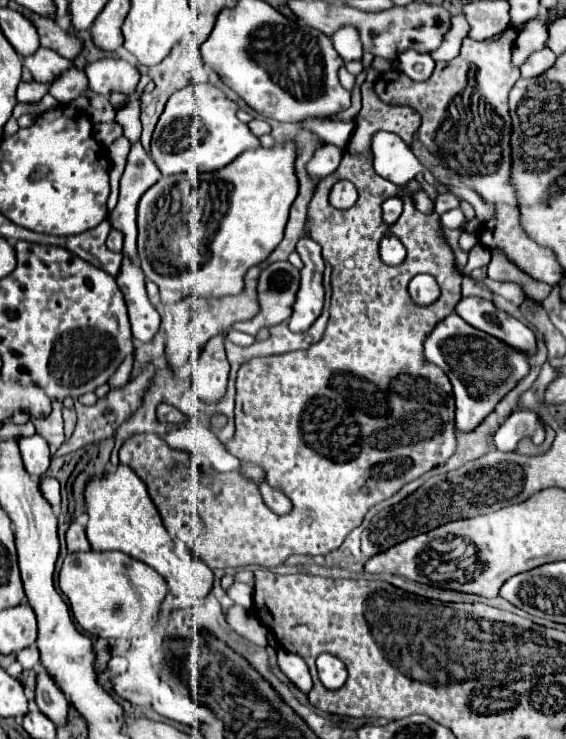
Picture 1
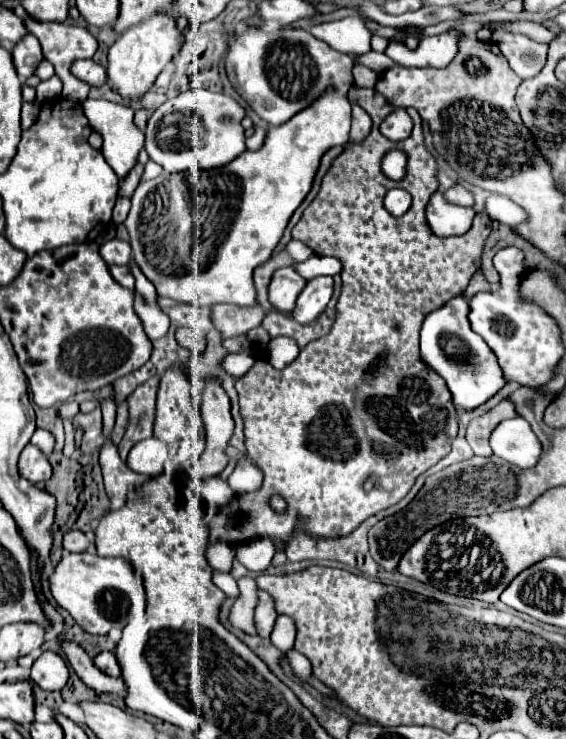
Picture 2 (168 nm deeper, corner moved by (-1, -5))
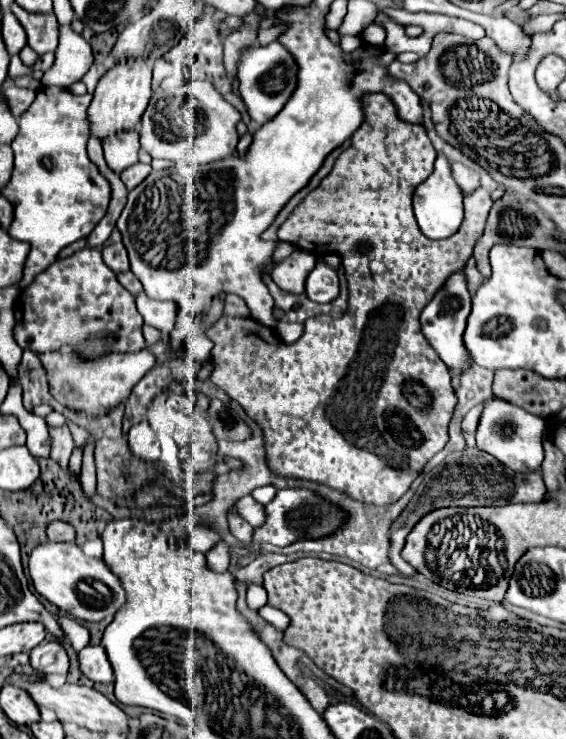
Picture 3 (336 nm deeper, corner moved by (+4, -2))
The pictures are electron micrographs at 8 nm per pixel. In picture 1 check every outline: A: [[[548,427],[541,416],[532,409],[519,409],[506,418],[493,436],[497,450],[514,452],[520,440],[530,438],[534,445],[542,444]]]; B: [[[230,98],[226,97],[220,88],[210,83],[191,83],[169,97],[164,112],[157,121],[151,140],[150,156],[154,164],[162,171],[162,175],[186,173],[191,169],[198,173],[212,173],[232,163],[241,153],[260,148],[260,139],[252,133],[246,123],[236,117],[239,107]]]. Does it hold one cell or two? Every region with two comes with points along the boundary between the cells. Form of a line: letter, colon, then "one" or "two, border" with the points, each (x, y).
A: one
B: one

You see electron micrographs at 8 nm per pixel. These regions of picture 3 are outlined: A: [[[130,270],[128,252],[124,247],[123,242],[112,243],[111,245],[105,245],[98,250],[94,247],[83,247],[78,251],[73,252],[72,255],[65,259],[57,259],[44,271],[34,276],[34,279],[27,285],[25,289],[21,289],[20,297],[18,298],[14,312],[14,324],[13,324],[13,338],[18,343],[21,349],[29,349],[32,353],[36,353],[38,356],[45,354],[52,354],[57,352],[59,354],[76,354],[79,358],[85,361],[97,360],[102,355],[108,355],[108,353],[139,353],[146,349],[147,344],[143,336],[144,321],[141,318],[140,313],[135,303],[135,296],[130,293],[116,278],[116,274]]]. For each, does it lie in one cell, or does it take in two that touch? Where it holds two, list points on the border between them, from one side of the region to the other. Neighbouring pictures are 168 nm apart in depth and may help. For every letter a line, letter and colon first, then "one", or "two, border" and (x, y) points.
A: two, border (101, 250), (103, 261), (116, 273)

